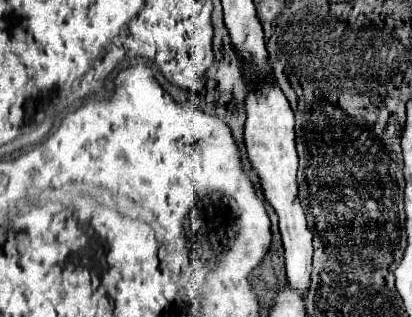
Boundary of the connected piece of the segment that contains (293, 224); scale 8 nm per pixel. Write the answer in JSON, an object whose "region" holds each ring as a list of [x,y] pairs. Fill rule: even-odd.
{"region":[[[248,84],[246,114],[248,118],[246,118],[246,128],[244,128],[244,142],[246,142],[250,164],[262,180],[264,196],[272,204],[280,220],[288,284],[302,298],[306,298],[308,288],[310,288],[310,278],[312,278],[312,232],[306,224],[302,204],[298,202],[298,186],[296,186],[298,156],[296,156],[296,146],[294,146],[292,108],[288,106],[286,96],[282,94],[280,86],[252,88],[252,84]]]}

